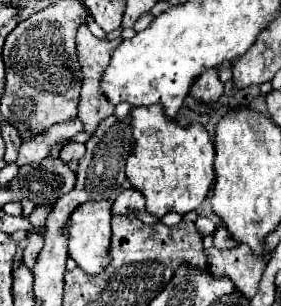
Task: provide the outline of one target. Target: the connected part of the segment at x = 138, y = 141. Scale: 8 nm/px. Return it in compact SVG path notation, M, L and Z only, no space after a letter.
M157 105L135 107L131 117L135 149L127 159L127 179L145 195L147 211L157 217L163 217L167 211L175 211L179 215L195 211L205 201L215 181L215 151L207 129L201 123L181 127L177 121L165 119L165 111L161 111Z

